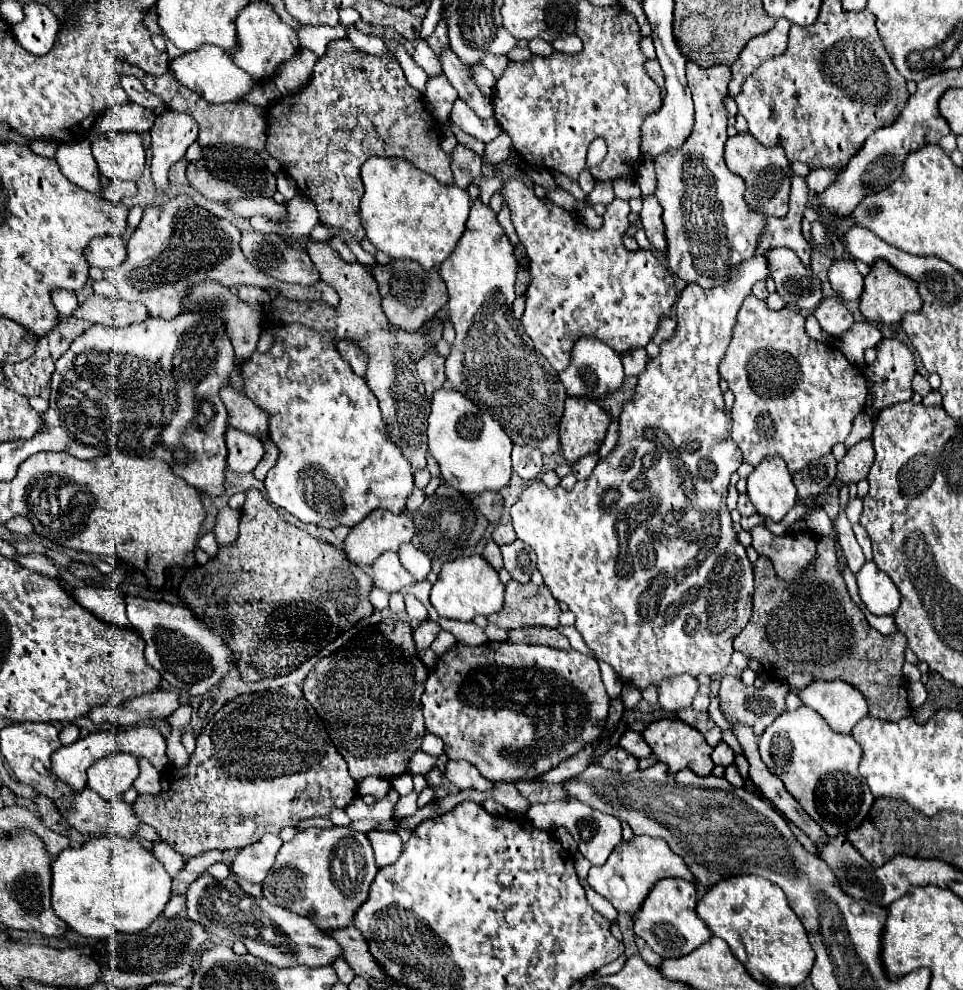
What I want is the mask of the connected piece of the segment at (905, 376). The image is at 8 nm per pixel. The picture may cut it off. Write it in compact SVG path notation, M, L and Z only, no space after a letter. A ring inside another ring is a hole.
M882 339L876 349L876 363L866 367L868 387L874 399L874 415L888 405L908 401L912 397L912 375L916 373L914 357L900 341Z

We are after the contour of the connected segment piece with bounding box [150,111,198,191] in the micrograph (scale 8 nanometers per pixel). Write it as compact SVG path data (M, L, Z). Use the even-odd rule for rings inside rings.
M164 113L156 117L152 135L152 181L158 191L168 189L168 169L172 163L180 161L186 149L196 141L198 127L196 121L188 121L188 115Z

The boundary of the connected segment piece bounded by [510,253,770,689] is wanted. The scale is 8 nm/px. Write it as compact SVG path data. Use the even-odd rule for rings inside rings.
M762 253L758 257L752 257L740 263L732 271L732 277L728 279L728 283L722 287L704 289L698 283L688 283L680 295L680 301L676 303L676 319L678 319L676 333L672 335L672 339L660 345L660 355L656 359L650 359L644 373L638 377L634 399L624 405L624 411L620 415L618 443L610 451L610 455L596 465L596 469L586 481L578 481L572 491L564 491L560 485L554 489L548 489L540 479L536 479L530 487L524 489L520 499L510 509L512 525L518 539L530 545L538 557L538 571L544 577L544 585L550 589L554 599L566 603L570 611L576 615L576 629L582 635L584 643L592 649L594 657L612 665L620 681L632 683L640 689L646 689L648 685L660 685L662 679L682 675L682 673L688 673L694 677L700 673L706 673L710 677L720 675L730 665L730 657L734 653L732 649L734 637L746 627L748 617L752 615L752 591L754 591L752 563L748 561L744 547L738 543L736 533L732 531L730 513L726 509L728 481L730 481L730 475L740 467L742 453L730 437L732 417L724 405L722 391L718 387L718 381L720 381L718 363L724 359L726 347L732 337L732 329L736 325L736 315L738 315L740 305L752 293L752 287L756 285L756 281L764 281L770 277L768 267L770 267L768 257L766 253Z

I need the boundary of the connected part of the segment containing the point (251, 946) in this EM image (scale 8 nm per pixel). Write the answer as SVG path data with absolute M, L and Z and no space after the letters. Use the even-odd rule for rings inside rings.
M210 873L200 875L186 891L186 909L188 919L220 939L234 939L236 933L236 941L242 941L248 953L274 967L324 967L340 957L340 945L328 933L322 933L318 927L314 927L310 919L276 907L264 897L256 899L248 895L234 879L218 881Z

